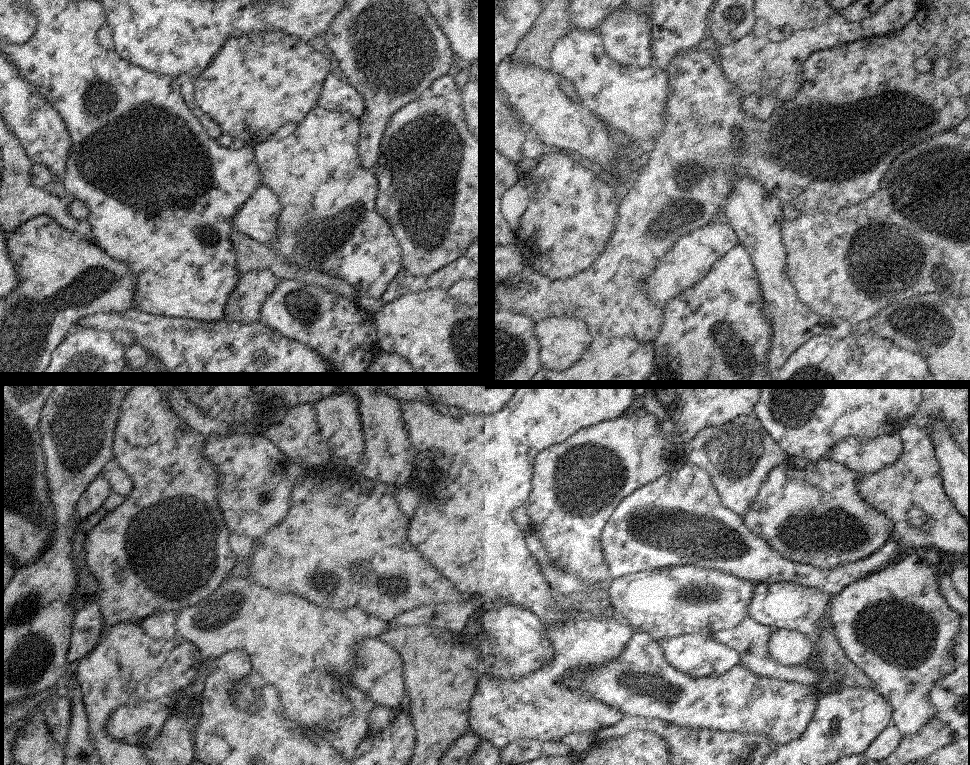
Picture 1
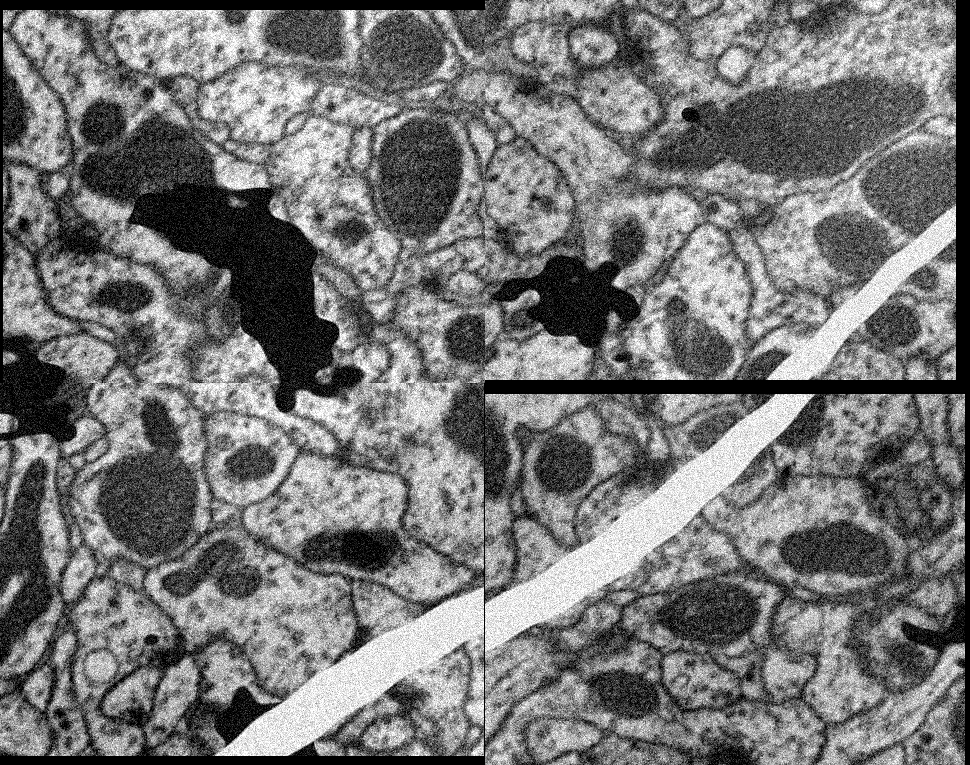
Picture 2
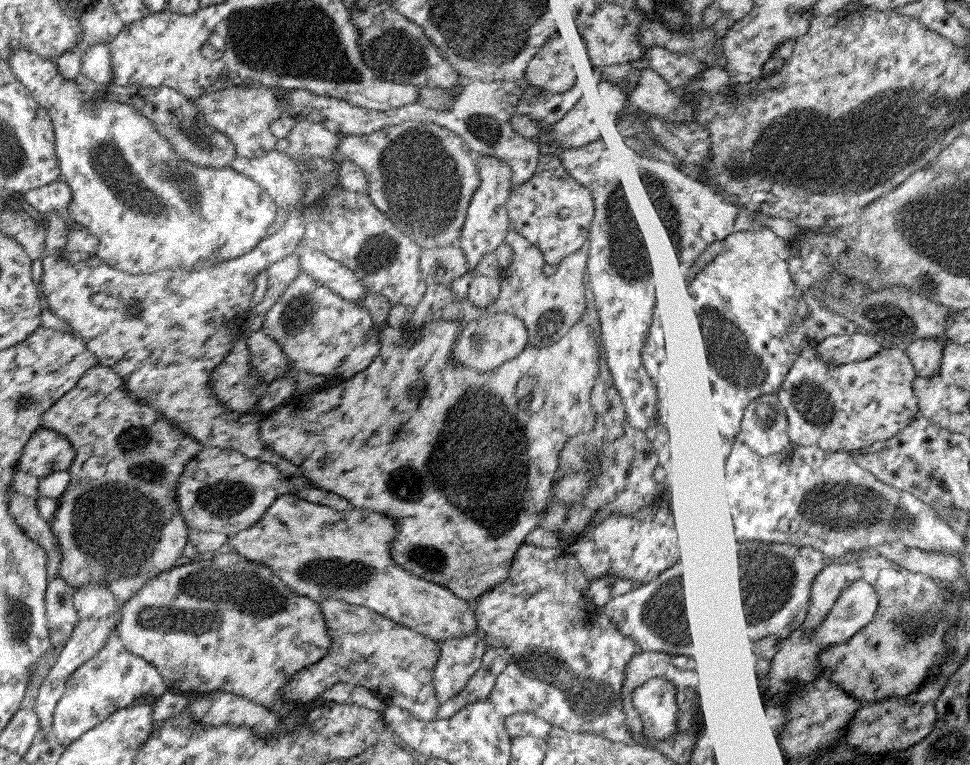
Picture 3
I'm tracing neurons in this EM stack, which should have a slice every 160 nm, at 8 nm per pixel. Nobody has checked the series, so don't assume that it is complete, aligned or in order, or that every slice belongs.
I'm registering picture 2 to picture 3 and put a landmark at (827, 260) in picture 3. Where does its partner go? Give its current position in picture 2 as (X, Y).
(805, 234)

